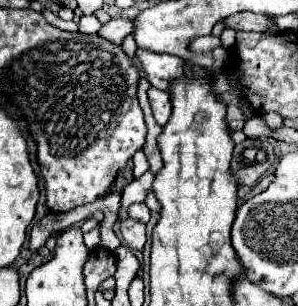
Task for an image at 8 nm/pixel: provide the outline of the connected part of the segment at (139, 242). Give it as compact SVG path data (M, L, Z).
M125 219L125 221L121 221L119 231L121 231L121 237L129 249L143 251L143 245L145 245L145 225L143 223Z

